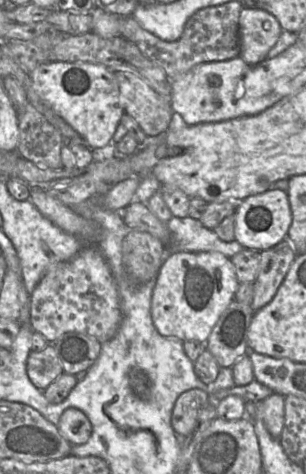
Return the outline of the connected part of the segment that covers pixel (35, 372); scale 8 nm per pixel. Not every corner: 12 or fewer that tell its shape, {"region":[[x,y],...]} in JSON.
{"region":[[51,343],[30,352],[27,375],[44,391],[63,367]]}

